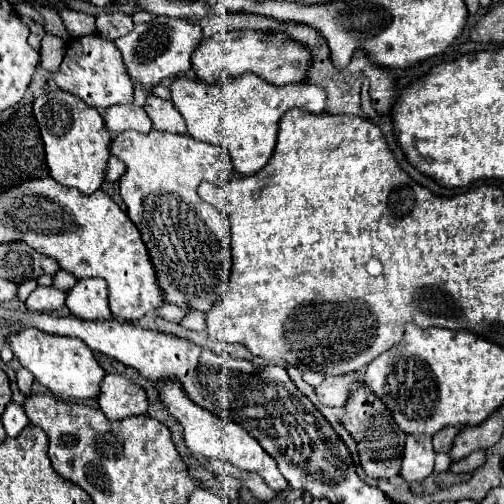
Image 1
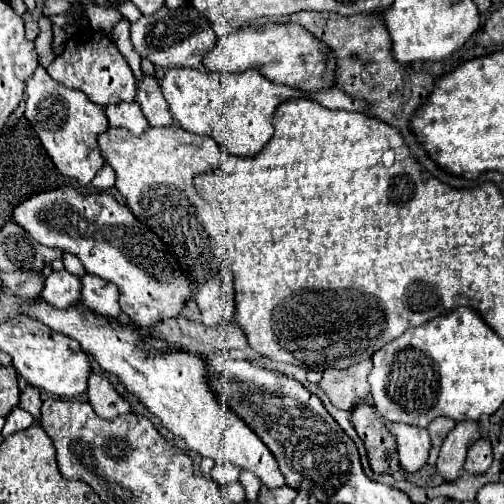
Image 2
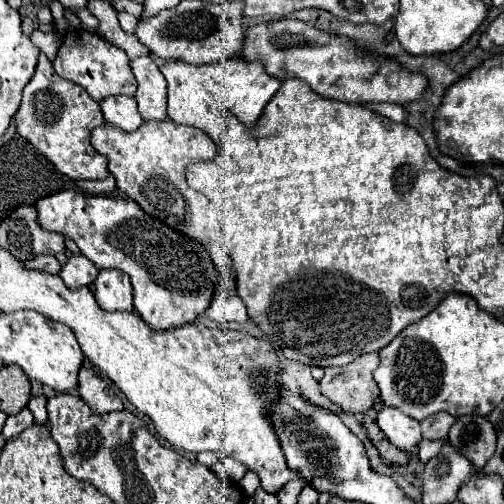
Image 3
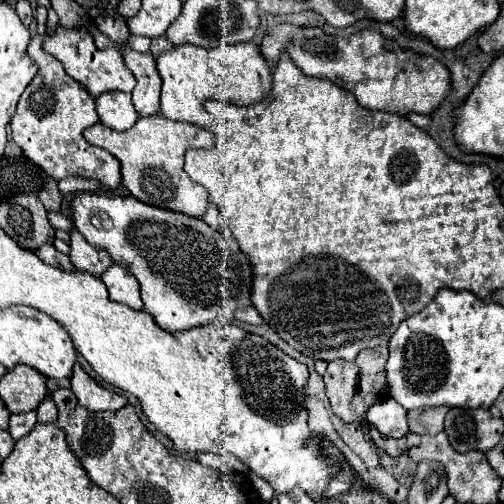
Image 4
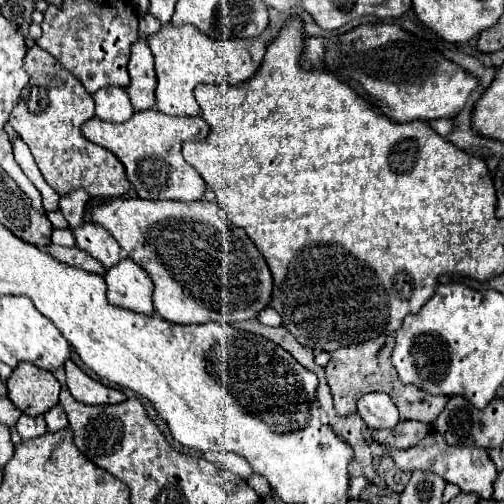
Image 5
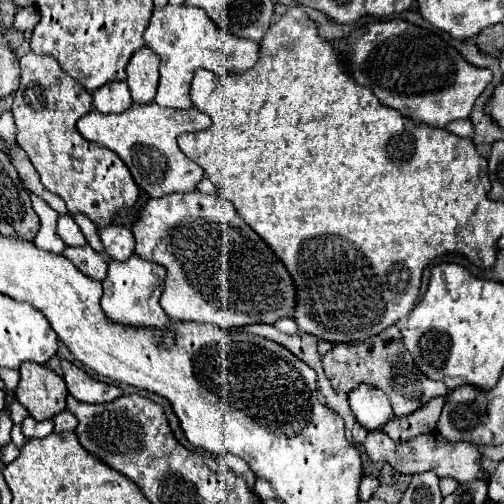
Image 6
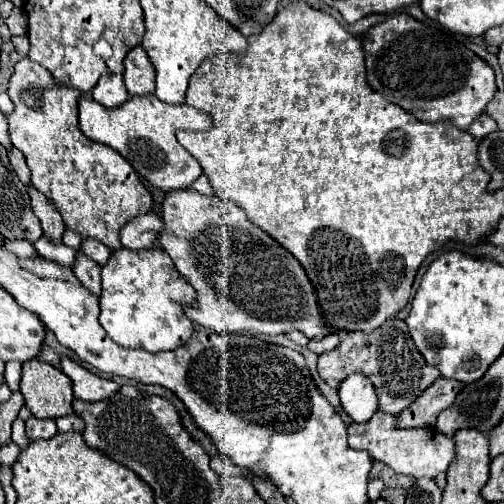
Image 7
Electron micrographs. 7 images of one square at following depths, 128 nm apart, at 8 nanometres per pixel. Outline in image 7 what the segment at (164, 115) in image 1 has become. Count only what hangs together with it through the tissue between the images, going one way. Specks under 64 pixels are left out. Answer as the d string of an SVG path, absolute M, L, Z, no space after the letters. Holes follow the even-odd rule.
M140 46L128 52L124 66L124 82L130 96L146 96L154 92L154 66Z

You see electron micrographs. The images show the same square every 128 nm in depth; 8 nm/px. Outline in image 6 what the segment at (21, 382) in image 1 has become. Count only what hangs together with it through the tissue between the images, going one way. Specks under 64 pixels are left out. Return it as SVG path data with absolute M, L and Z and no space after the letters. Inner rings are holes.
M62 410L54 416L54 432L64 432L64 430L74 430L78 420L68 412L68 410Z

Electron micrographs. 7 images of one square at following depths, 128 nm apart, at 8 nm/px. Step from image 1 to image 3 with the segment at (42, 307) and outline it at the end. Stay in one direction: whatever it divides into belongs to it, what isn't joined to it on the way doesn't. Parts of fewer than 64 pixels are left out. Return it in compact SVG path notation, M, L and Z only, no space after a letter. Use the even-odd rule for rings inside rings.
M82 254L70 256L68 262L60 270L60 278L64 284L68 284L68 288L92 286L92 280L96 274L98 274L98 268L92 262L84 260Z

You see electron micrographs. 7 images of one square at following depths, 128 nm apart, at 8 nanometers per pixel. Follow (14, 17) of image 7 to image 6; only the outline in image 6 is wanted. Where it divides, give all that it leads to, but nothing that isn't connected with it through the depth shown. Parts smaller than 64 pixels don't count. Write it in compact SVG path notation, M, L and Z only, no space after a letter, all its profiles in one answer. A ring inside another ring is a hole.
M26 6L26 8L22 8L22 10L16 14L16 18L14 18L14 30L26 32L26 30L32 30L38 22L40 22L40 12L38 12L38 8L36 8L36 6Z

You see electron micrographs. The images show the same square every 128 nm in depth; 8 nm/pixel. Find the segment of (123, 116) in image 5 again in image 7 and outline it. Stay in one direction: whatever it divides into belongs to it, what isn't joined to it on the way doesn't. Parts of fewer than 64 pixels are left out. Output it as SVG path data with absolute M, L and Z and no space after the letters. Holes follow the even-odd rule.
M104 74L96 88L92 90L90 94L98 104L106 106L106 108L116 108L120 104L124 104L130 96L126 92L126 86L124 86L124 80L122 80L122 74Z

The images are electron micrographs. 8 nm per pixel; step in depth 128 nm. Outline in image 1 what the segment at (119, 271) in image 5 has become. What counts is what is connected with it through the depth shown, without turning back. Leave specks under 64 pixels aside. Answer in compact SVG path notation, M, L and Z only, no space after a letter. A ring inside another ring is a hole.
M100 278L78 280L66 296L68 310L82 320L108 320L112 312L108 308L106 284Z

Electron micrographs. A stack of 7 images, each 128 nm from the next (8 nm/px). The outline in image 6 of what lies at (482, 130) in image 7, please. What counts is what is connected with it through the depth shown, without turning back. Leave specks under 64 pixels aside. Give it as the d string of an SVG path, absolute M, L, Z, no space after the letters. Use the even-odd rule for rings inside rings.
M456 120L446 130L454 132L460 138L472 138L472 122L468 122L468 120Z

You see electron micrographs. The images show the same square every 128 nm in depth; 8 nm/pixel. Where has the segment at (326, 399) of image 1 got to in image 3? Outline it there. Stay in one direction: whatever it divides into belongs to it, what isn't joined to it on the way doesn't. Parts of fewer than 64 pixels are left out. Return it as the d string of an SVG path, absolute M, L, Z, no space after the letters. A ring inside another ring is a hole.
M372 352L358 356L344 368L324 368L324 378L320 380L322 394L340 406L342 412L364 414L380 396L372 374L378 362L378 354Z

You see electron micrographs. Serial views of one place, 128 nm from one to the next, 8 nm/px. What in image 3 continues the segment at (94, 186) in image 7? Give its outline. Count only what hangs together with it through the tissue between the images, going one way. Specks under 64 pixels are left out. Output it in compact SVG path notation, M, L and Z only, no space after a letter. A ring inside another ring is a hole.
M40 54L32 80L24 86L22 106L16 114L18 134L42 152L64 176L72 180L100 180L108 176L108 160L90 144L90 132L106 124L104 114L84 88L56 76L52 62Z

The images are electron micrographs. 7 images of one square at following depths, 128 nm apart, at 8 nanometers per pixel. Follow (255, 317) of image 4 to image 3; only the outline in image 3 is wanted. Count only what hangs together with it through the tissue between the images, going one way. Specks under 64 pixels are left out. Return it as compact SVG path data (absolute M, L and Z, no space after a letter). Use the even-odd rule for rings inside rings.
M218 282L220 286L216 288L216 294L212 298L212 304L206 308L206 316L218 324L226 322L248 322L246 306L244 302L232 294L226 286L226 282Z

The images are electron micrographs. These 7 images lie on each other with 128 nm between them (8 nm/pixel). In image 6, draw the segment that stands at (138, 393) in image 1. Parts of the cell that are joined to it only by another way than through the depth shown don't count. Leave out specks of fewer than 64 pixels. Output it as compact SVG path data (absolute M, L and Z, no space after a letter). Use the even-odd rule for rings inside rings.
M60 360L60 364L62 364L62 370L64 370L64 382L68 386L68 392L80 402L88 402L88 404L112 402L112 400L116 400L124 394L122 388L94 380L82 368L74 366L68 360Z

